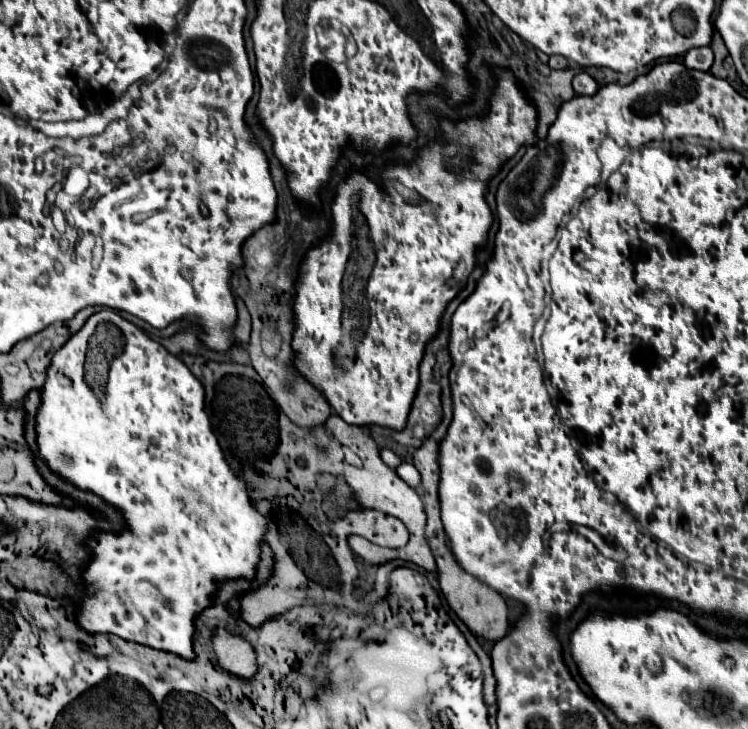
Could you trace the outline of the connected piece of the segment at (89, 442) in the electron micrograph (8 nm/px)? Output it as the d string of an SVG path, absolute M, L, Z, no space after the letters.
M104 308L92 314L86 320L86 324L80 328L80 332L70 336L70 340L62 348L58 348L58 352L54 352L50 368L46 372L44 388L40 388L40 408L36 414L36 444L38 444L38 456L42 462L46 462L50 472L58 474L62 480L70 482L78 490L100 496L104 502L112 504L124 518L124 528L120 528L118 532L94 532L94 538L86 540L86 546L90 548L92 556L86 568L82 570L82 578L86 580L86 594L82 596L80 602L76 602L74 620L78 628L82 628L88 634L114 634L128 642L162 650L180 656L184 660L194 660L196 616L214 604L218 584L238 578L246 578L246 580L256 578L256 566L260 562L260 544L264 542L266 524L268 524L266 518L254 508L250 500L252 486L240 476L236 476L236 472L228 466L224 458L218 438L210 428L210 418L204 410L204 388L200 380L190 372L190 368L180 358L170 354L162 344L148 338L140 328L124 320L114 310Z

